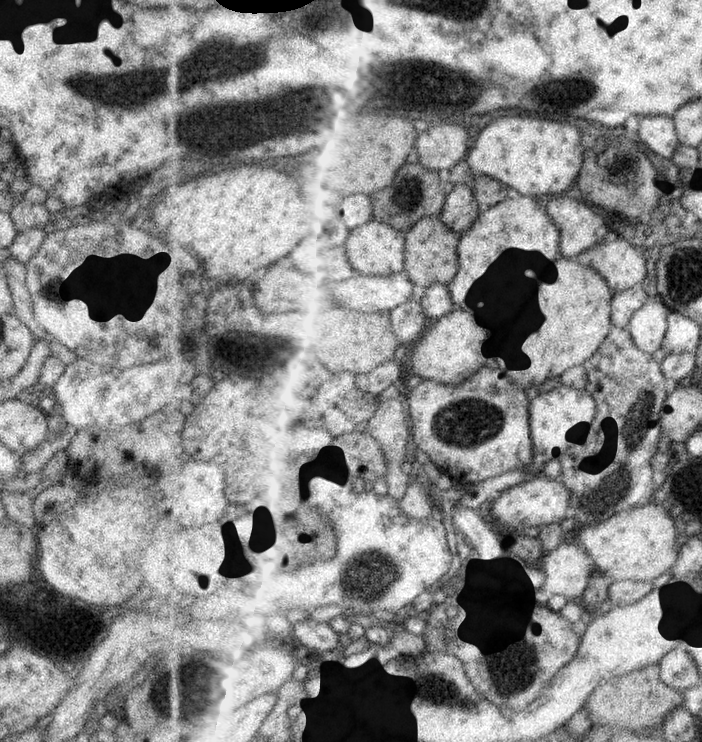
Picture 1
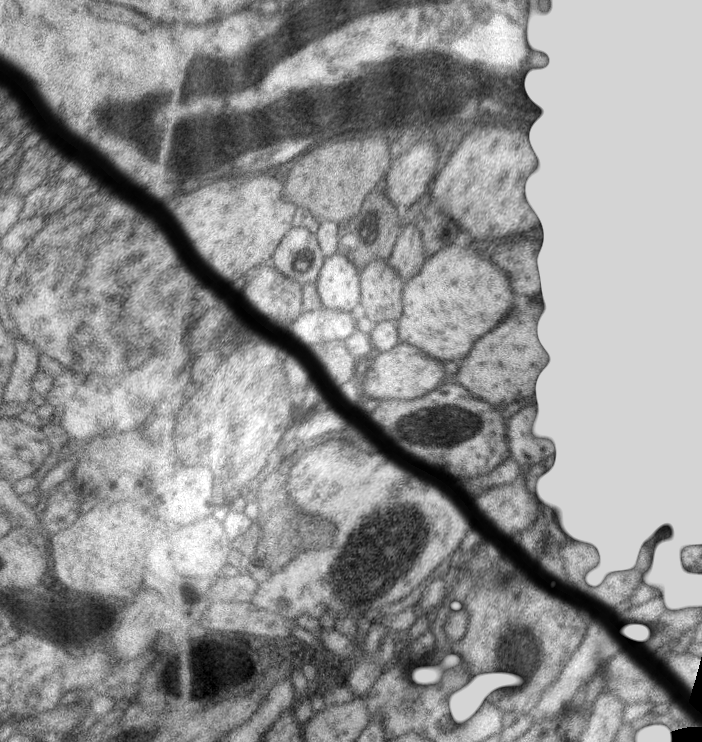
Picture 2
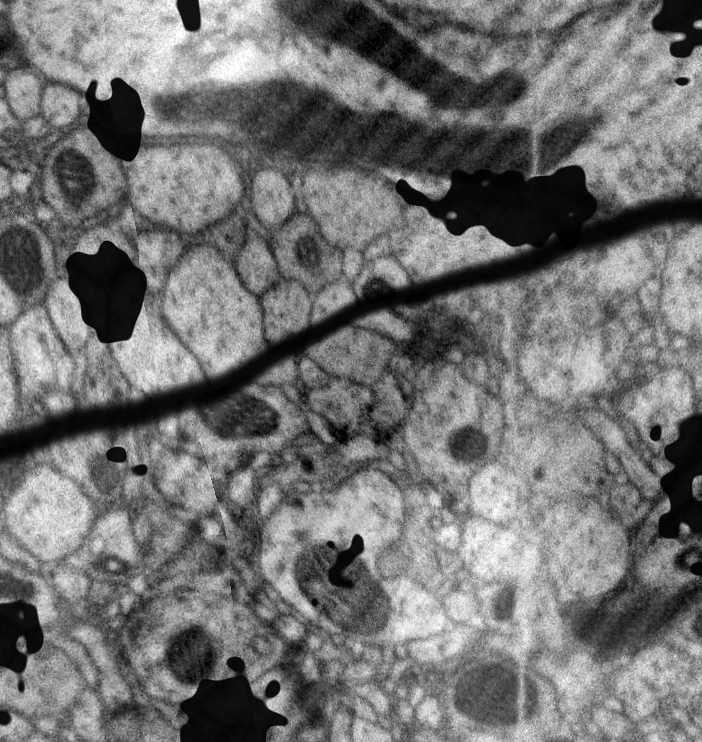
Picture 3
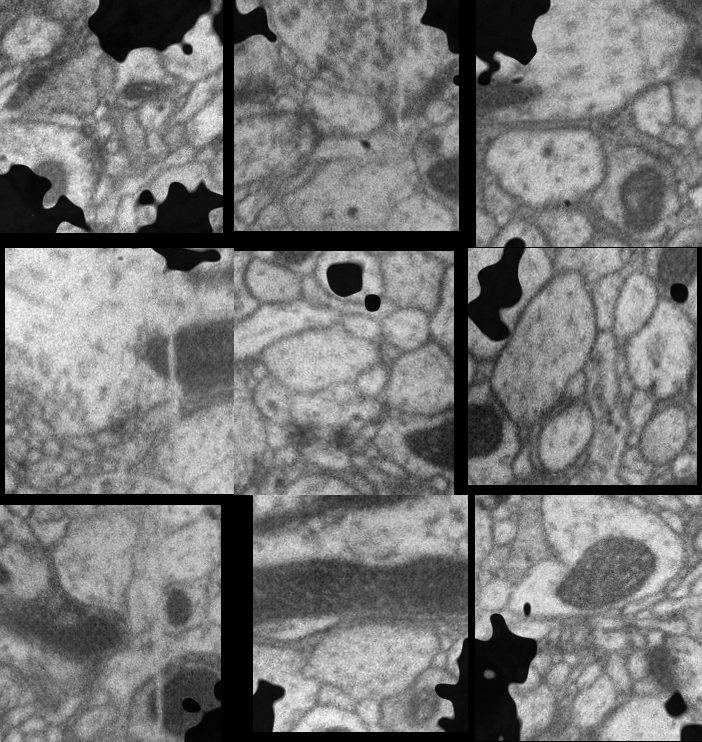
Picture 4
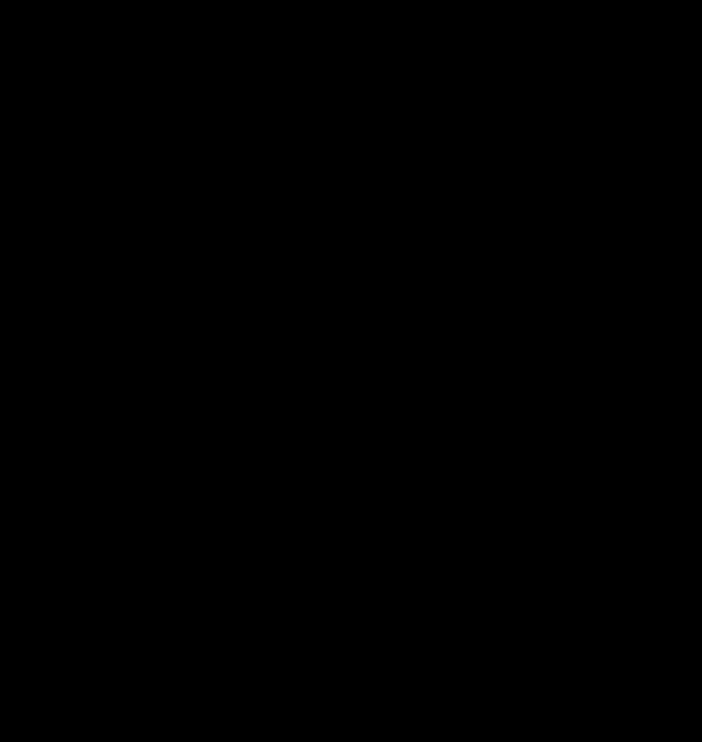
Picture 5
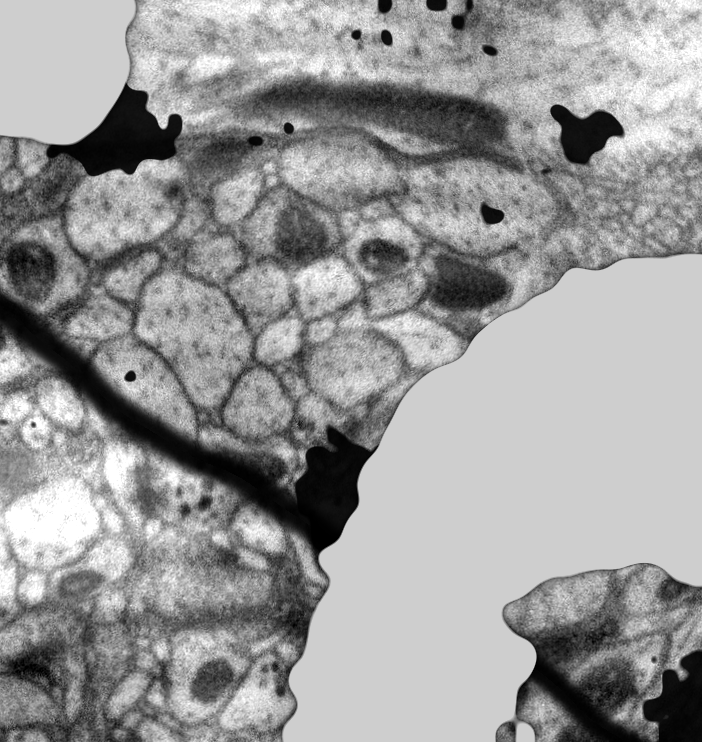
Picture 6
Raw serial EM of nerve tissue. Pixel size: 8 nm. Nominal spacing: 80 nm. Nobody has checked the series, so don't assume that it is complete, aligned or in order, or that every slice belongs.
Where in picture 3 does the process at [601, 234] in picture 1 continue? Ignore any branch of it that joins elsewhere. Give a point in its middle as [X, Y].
[146, 260]

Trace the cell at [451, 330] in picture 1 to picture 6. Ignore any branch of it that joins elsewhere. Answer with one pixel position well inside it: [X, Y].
[254, 407]

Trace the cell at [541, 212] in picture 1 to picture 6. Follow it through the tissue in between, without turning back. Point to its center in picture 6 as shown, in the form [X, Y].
[189, 327]

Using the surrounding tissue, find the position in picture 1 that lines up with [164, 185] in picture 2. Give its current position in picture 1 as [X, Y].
[179, 163]

